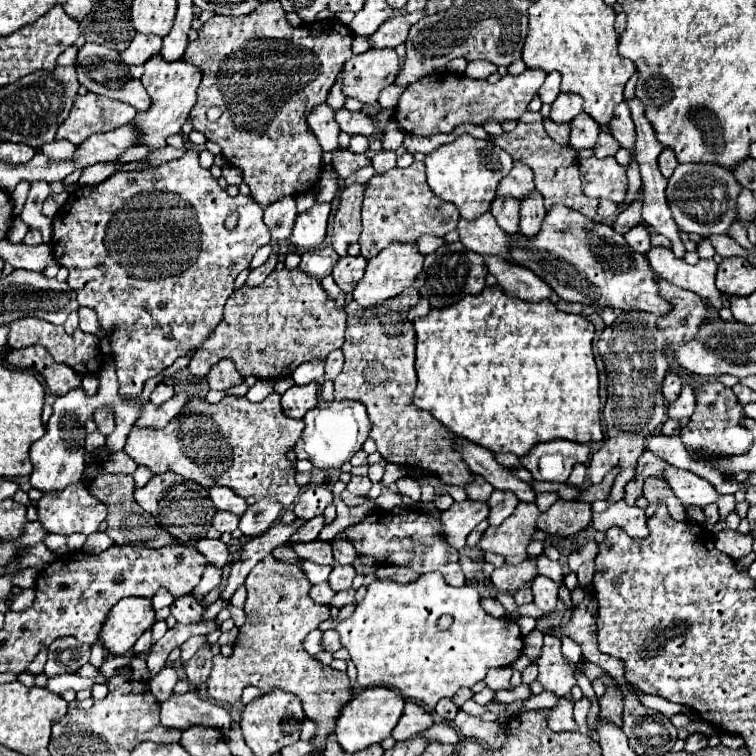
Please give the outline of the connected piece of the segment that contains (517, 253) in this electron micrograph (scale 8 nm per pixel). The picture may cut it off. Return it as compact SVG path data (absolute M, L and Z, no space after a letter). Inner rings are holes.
M555 205L545 215L543 227L535 237L511 239L511 259L529 267L565 301L577 301L601 309L611 307L621 311L647 311L657 317L671 311L671 303L659 295L655 271L651 269L647 257L631 251L625 237L609 225L587 219L569 207Z

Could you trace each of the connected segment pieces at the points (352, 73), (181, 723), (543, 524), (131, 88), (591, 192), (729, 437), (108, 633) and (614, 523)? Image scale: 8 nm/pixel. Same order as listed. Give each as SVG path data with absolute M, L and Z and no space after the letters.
M369 49L367 53L353 55L343 63L343 95L359 99L365 105L375 105L379 93L387 85L393 85L399 69L401 65L395 49Z
M189 691L185 695L171 695L161 703L161 723L163 727L179 731L193 725L229 729L231 717L223 707L201 699L195 691Z
M559 499L549 511L541 513L537 519L537 529L547 535L571 537L577 535L591 523L591 505L579 501L563 501Z
M85 43L77 53L75 65L77 65L79 83L83 87L87 87L91 93L123 101L123 103L135 107L137 111L147 111L149 109L151 97L143 89L143 83L139 79L135 79L133 75L129 75L129 67L119 59L119 53L113 55L113 49L109 49L105 45L97 45L97 43Z
M589 157L579 161L581 181L583 181L583 195L597 197L597 199L611 199L621 203L627 193L627 177L625 169L615 161L615 157L597 159Z
M709 379L703 385L695 387L695 413L691 415L691 421L687 427L681 429L681 441L683 445L693 451L701 453L705 457L721 459L731 455L741 455L745 451L745 427L741 421L747 417L743 411L743 405L737 401L733 389L721 385L717 379Z
M127 597L121 599L107 615L107 623L99 633L99 643L111 655L125 655L133 649L135 641L151 629L155 623L155 611L151 599Z
M625 501L611 503L607 511L593 515L593 527L603 533L611 527L621 527L627 535L637 539L645 539L649 535L645 509L639 509L635 505L631 507Z

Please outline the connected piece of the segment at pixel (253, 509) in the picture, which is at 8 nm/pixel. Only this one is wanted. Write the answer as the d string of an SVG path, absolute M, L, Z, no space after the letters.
M261 499L249 505L247 513L239 521L239 529L247 539L259 537L263 535L263 531L267 531L267 527L271 527L277 521L281 511L283 505L277 499Z

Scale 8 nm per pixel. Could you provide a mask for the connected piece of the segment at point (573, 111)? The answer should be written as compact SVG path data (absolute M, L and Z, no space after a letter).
M561 93L555 103L551 105L551 115L549 119L555 123L571 123L573 117L577 117L583 111L583 99L575 93Z

